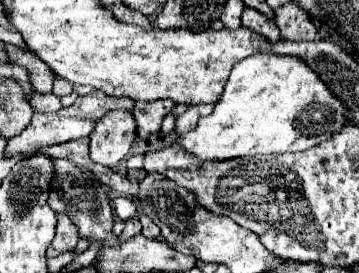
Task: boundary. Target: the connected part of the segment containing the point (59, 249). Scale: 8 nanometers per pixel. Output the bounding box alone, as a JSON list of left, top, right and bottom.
[47,213,79,257]

